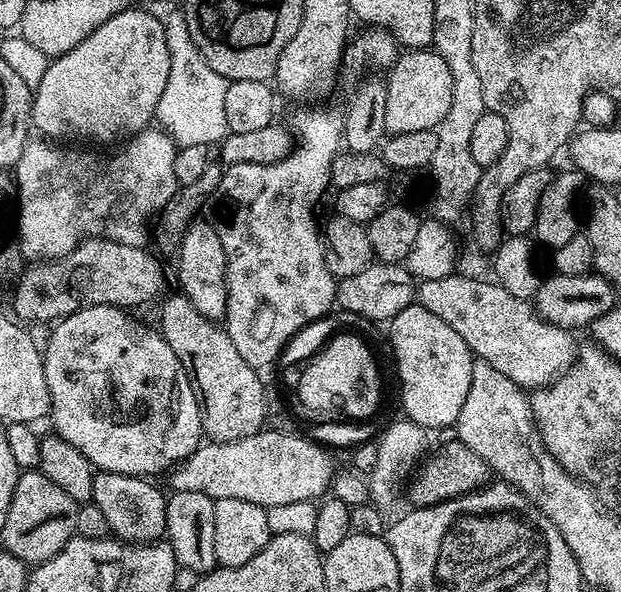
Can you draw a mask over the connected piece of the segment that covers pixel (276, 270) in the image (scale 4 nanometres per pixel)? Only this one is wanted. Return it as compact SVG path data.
M298 110L288 121L289 129L296 139L296 145L291 149L288 157L280 159L272 164L236 164L226 166L222 171L220 184L211 194L208 203L209 222L216 228L216 236L220 236L220 244L224 244L224 256L226 257L226 287L228 288L228 300L226 301L226 316L224 328L236 344L236 352L248 360L248 364L255 368L270 366L278 358L278 353L289 344L290 338L294 338L309 322L322 318L336 302L336 279L326 263L326 248L323 235L320 233L320 222L314 219L314 205L322 198L322 193L331 185L330 165L343 145L343 115L334 110Z

